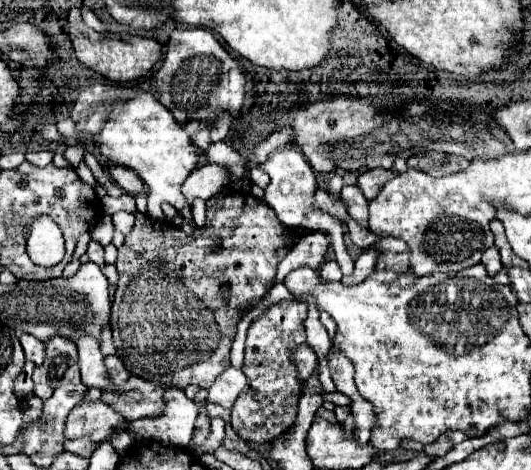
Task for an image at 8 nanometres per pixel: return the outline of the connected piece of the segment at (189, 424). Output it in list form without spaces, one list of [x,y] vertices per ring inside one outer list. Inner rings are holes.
[[[180,389],[166,391],[166,409],[162,415],[144,417],[128,421],[126,427],[118,431],[134,431],[142,439],[154,439],[160,443],[172,443],[176,447],[186,447],[192,439],[194,423],[200,413],[200,405],[184,395]]]

